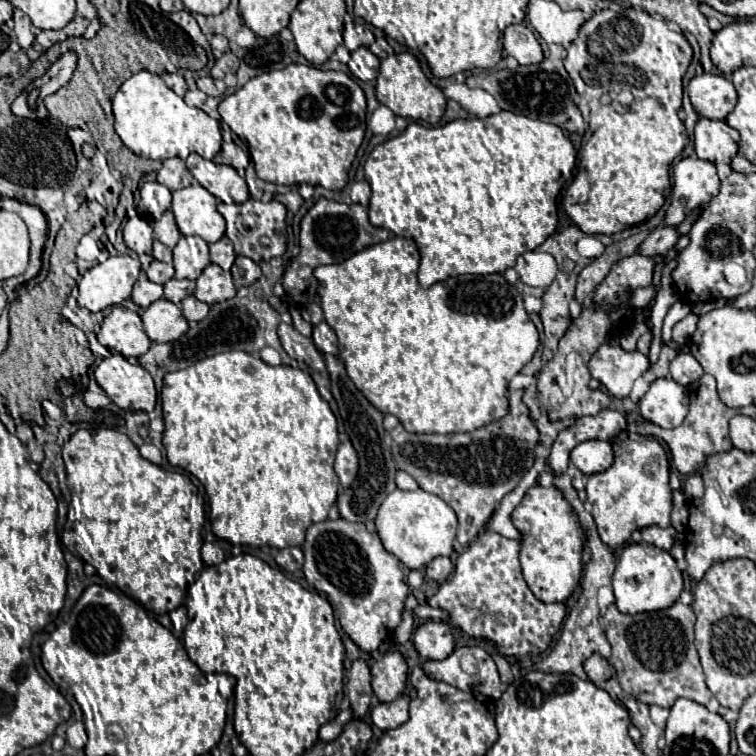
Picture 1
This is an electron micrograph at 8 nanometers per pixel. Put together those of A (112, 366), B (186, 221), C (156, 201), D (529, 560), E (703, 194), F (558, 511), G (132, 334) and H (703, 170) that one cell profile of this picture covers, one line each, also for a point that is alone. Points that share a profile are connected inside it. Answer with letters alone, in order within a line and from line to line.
A
B
C
D F
E H
G

